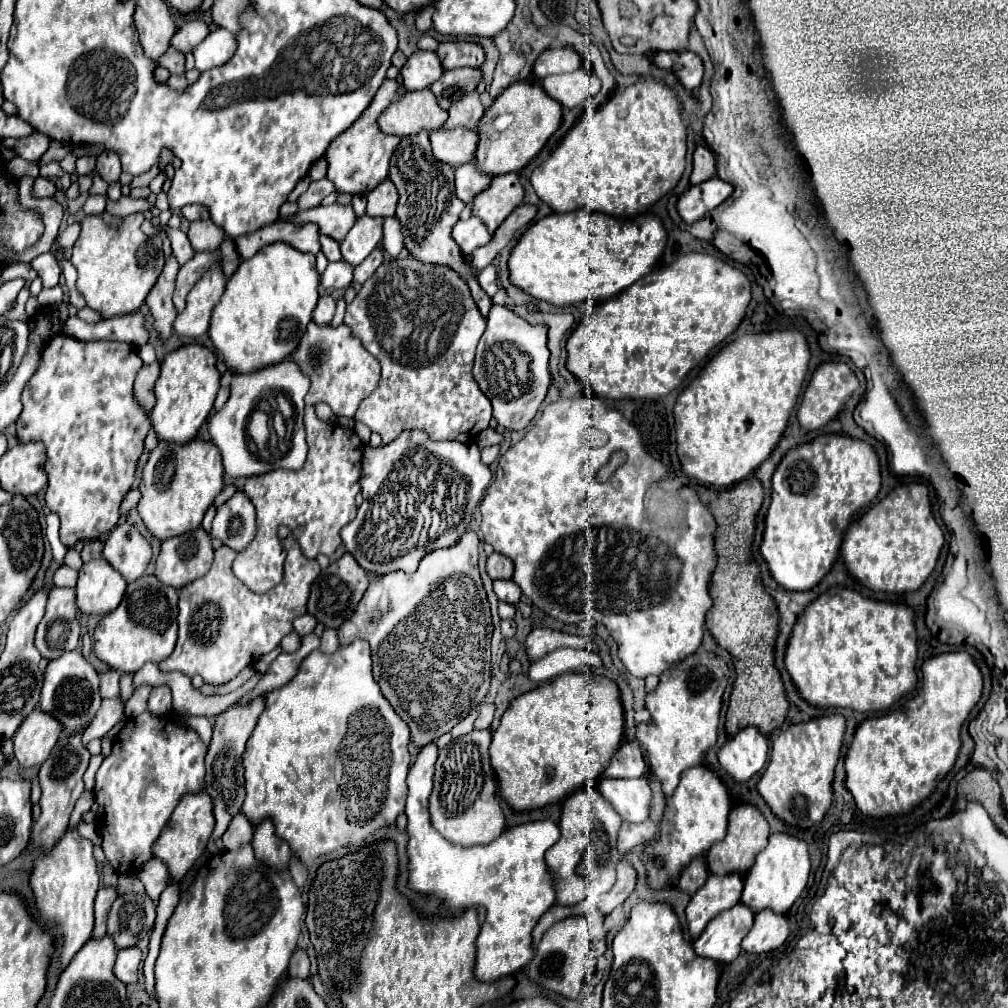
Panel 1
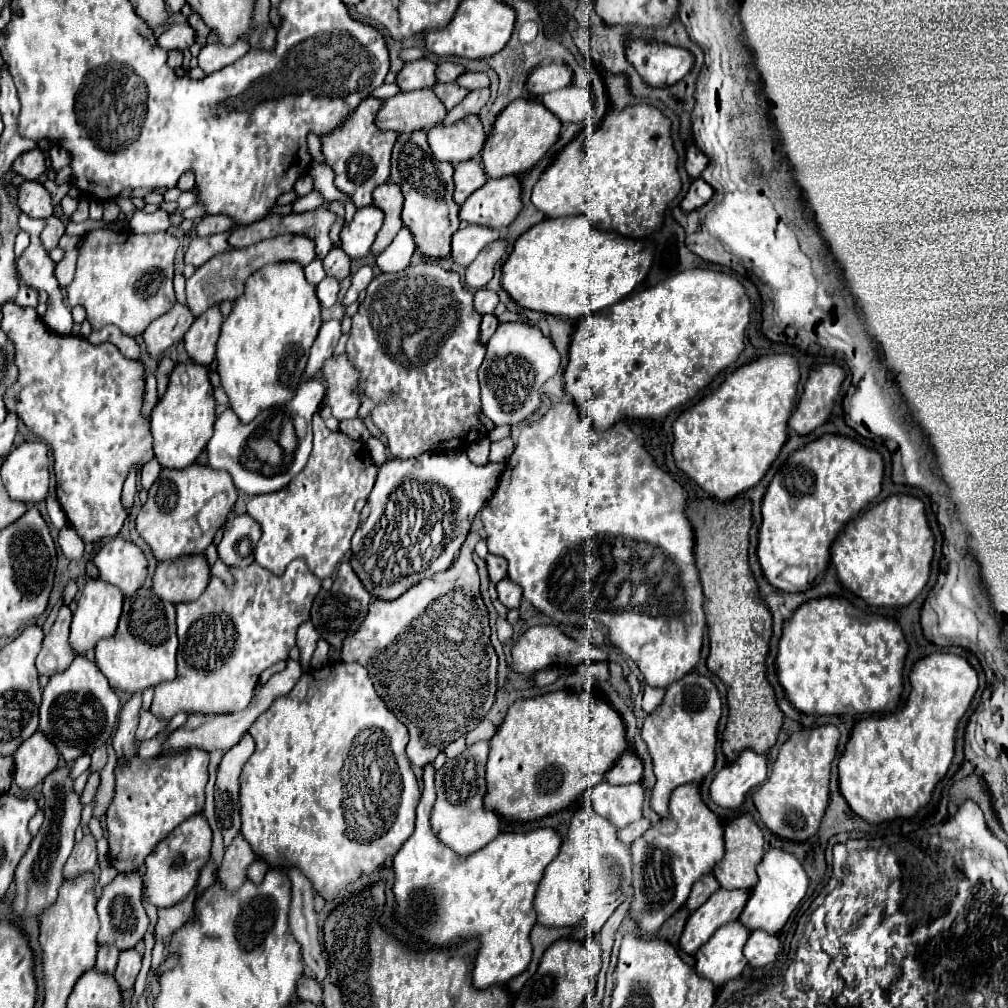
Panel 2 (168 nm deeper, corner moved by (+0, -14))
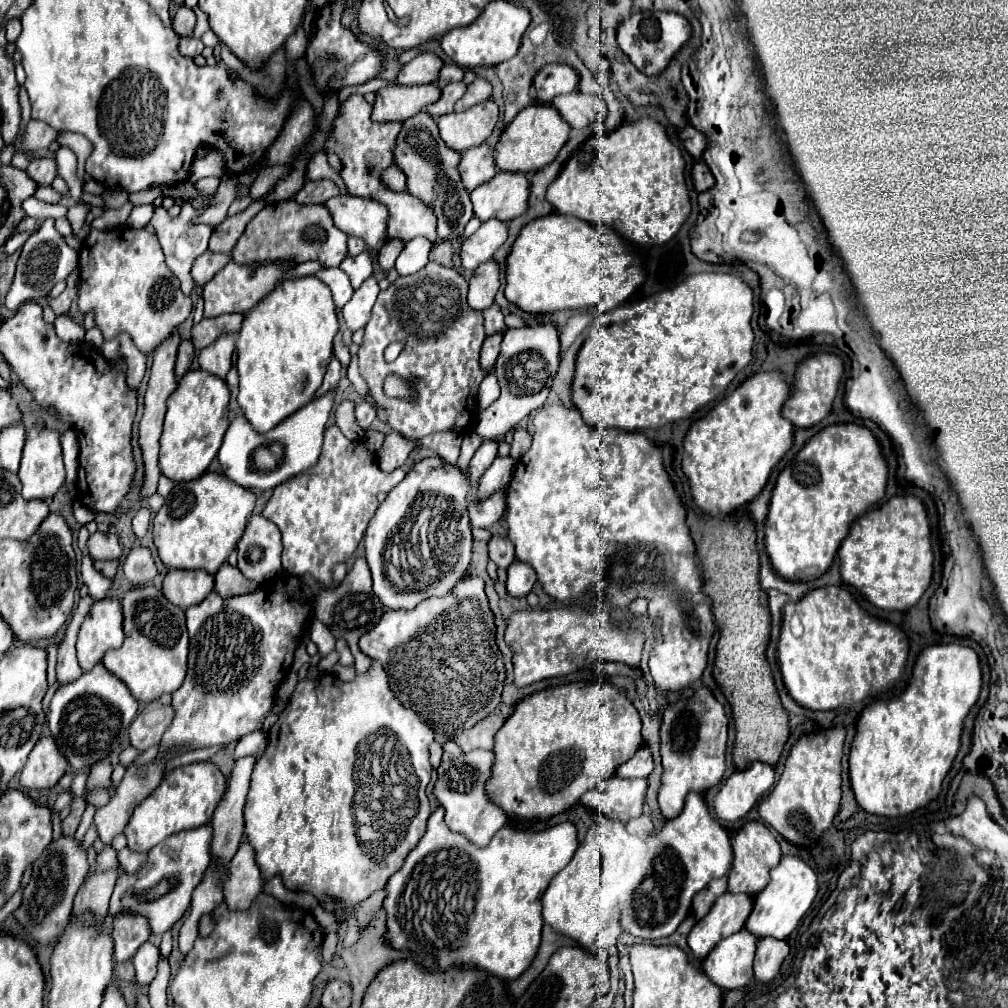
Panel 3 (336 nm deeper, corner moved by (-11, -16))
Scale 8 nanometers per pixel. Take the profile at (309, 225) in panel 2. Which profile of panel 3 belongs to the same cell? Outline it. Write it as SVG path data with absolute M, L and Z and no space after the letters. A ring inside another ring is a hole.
M282 200L264 206L240 236L232 260L240 264L302 264L316 260L324 268L338 266L348 256L348 234L338 230L326 206L302 206L296 200Z

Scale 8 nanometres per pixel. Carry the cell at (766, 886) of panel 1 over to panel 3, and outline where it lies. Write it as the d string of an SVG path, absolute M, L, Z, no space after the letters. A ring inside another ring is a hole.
M784 856L782 862L770 870L770 882L766 884L766 888L754 896L754 906L746 920L746 930L752 932L756 938L772 936L784 940L798 926L804 912L810 908L816 890L818 884L814 870L798 856Z

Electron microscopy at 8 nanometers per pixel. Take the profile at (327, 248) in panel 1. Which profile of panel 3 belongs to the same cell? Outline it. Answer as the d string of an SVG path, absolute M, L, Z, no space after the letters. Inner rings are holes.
M362 252L362 254L358 254L358 256L348 256L348 258L344 258L342 260L342 264L340 264L340 268L348 274L348 278L350 278L350 282L352 282L352 286L354 288L360 288L362 286L362 282L372 274L372 258L368 256L368 252Z

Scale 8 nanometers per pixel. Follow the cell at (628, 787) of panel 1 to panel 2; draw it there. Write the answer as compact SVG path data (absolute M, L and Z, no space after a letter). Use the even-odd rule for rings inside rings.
M601 782L589 790L589 800L597 814L617 828L625 828L627 824L643 818L645 796L641 784L613 786L609 782Z

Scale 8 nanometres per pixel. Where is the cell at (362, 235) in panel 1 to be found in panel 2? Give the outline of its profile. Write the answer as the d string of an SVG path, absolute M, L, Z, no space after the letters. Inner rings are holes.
M375 206L359 208L351 224L341 230L341 248L353 258L361 260L371 254L371 246L377 238L377 232L383 226L383 214Z

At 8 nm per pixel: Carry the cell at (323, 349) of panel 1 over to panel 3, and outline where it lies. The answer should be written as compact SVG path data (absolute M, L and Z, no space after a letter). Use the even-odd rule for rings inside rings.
M362 402L360 406L356 406L356 422L362 430L368 430L374 418L376 418L376 410L370 402Z

